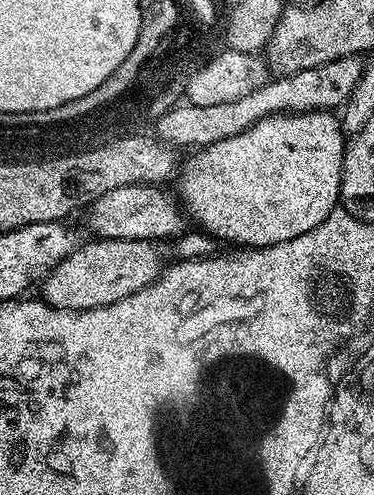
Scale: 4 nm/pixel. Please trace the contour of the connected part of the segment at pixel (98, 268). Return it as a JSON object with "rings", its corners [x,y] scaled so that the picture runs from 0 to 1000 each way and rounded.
{"rings":[[[297,481],[241,487],[251,489],[222,487],[110,564],[110,600],[123,616],[155,626],[254,626],[385,584],[439,543],[433,513],[412,499],[420,495],[409,487]]]}

